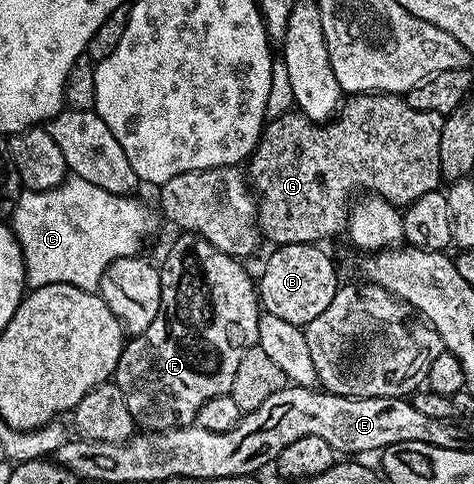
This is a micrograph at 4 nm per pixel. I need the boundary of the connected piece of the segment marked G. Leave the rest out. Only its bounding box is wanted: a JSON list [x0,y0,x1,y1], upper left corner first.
[245,93,444,245]

